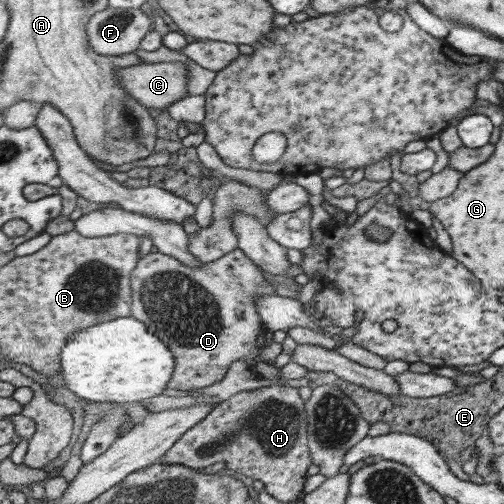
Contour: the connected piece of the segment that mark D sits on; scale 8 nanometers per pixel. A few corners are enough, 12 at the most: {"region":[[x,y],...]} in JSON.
{"region":[[237,248],[201,268],[159,250],[132,272],[133,316],[175,352],[169,388],[261,363],[259,295]]}

